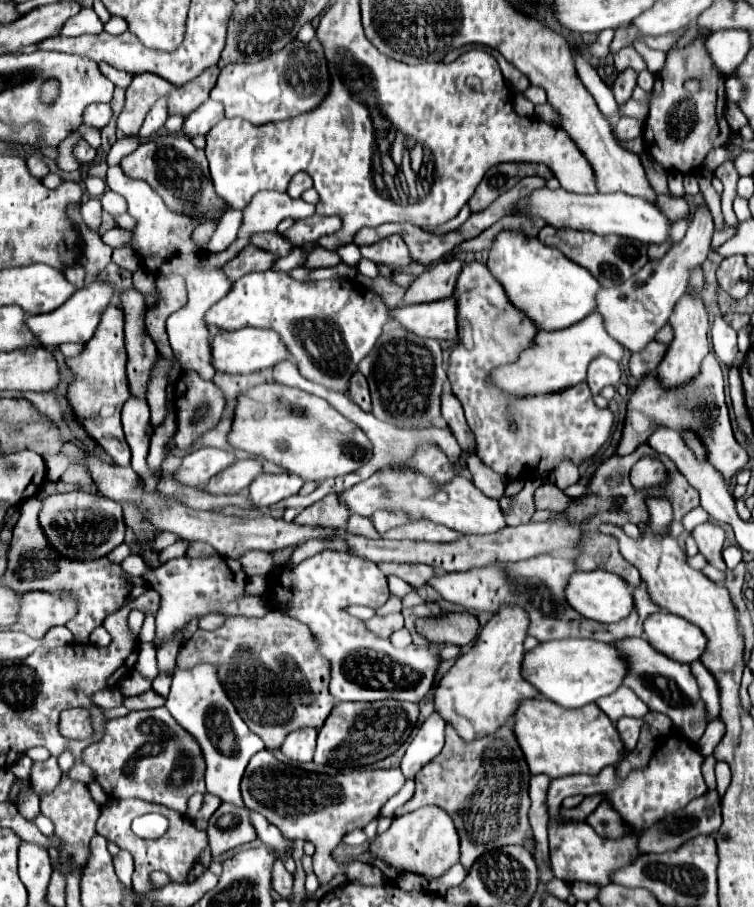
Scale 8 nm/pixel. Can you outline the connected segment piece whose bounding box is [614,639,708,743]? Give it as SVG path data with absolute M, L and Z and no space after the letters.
M626 639L626 643L614 643L626 653L630 659L630 675L626 675L626 685L648 705L650 711L664 713L672 719L672 723L680 729L680 735L686 737L690 743L696 743L708 723L706 705L700 697L698 683L690 671L690 665L678 663L662 653L658 653L650 643L644 639Z

